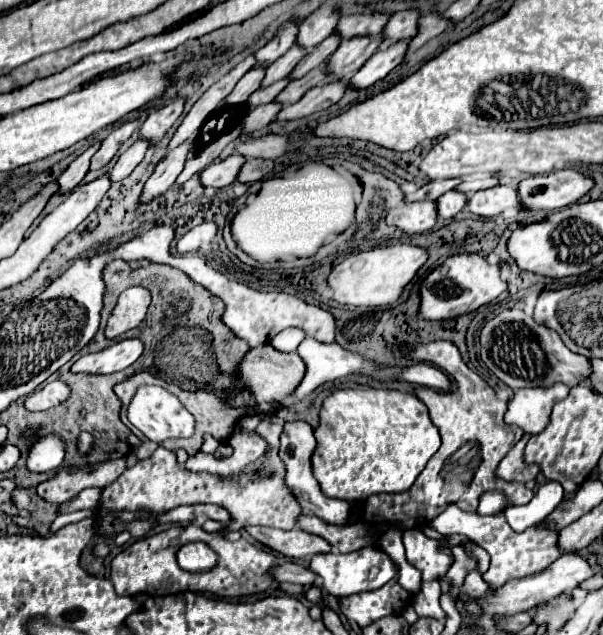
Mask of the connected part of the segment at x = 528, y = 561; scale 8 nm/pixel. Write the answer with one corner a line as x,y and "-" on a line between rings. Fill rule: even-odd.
449,505
441,515
431,519
427,523
431,529
443,533
443,535
465,535
471,541
475,541
479,547
483,547
491,555
491,567
485,571
487,583
493,587
503,585
507,579
513,577
525,577
537,571
543,571
545,565
553,563
561,551
557,549
557,533
545,533
545,529
539,527
529,527
523,533
515,533
503,515
499,517
481,517
477,513
465,513
459,511
455,505

